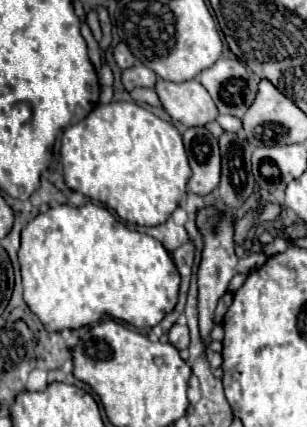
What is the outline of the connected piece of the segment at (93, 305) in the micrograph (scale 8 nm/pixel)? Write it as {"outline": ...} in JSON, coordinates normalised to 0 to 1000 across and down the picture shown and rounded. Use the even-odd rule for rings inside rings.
{"outline":[[[300,473],[254,487],[228,478],[182,478],[91,520],[65,562],[59,604],[75,700],[156,778],[202,778],[215,768],[254,773],[267,763],[319,759],[332,745],[378,745],[469,773],[508,763],[580,707],[586,642],[547,585],[495,553],[417,539],[339,482],[313,482]]]}

